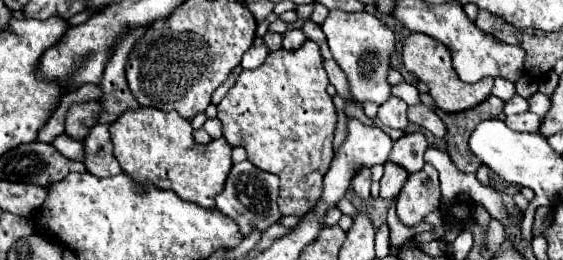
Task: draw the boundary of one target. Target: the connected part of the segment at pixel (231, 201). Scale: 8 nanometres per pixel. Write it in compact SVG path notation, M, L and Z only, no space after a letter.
M239 162L233 164L229 178L225 182L223 192L217 196L217 210L229 218L233 218L239 226L239 232L243 238L251 234L253 228L265 230L271 224L281 220L281 212L277 206L277 196L279 196L279 178L275 174L263 172L251 162Z

